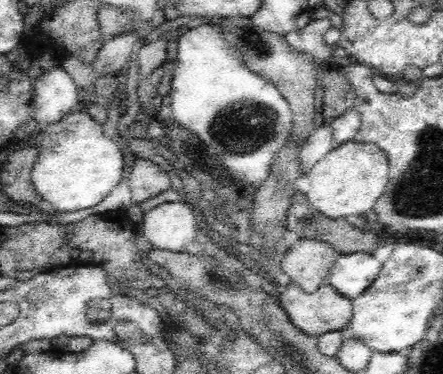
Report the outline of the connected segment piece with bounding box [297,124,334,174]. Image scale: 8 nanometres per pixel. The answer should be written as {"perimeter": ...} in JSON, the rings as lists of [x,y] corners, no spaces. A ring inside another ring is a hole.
{"perimeter":[[[323,124],[302,143],[298,153],[300,170],[306,174],[310,168],[328,154],[334,147],[333,130],[330,124]]]}

